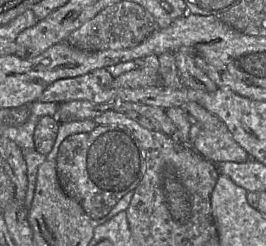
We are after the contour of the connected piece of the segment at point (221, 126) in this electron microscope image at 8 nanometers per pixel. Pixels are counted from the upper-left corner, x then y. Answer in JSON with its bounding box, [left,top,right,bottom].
[182,102,249,163]

